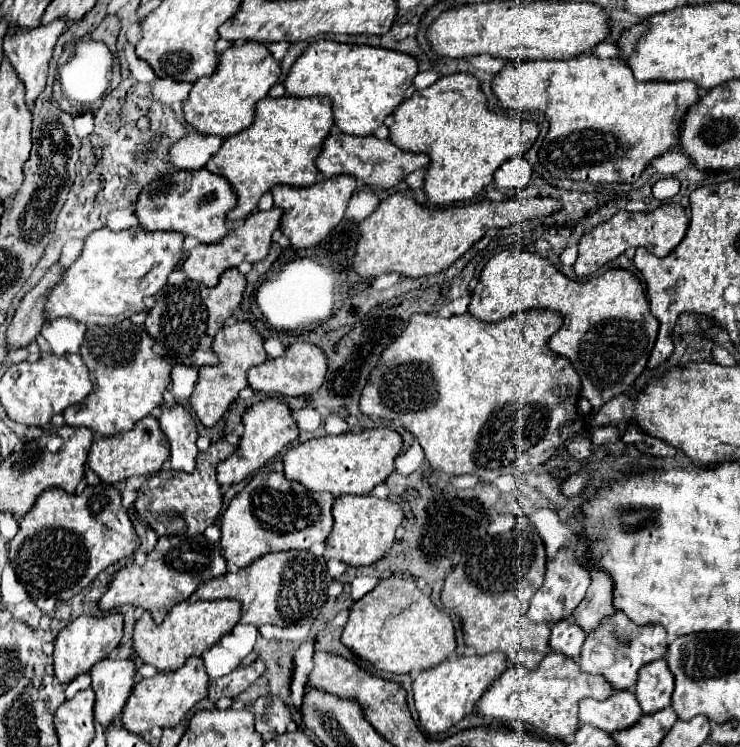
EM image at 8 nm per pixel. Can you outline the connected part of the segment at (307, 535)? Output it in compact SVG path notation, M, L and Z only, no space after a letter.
M256 473L220 517L224 559L236 567L246 567L270 551L310 549L312 543L324 541L332 531L332 503L334 495L314 493L296 481L288 481L282 473Z

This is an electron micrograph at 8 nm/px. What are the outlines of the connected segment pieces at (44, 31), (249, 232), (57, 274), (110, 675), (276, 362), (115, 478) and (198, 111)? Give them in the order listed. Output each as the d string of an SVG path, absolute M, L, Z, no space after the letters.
M54 21L54 23L48 23L46 27L36 27L32 31L10 31L6 33L4 37L4 57L10 61L10 65L14 67L18 79L24 83L26 87L26 105L32 109L38 95L44 91L44 85L46 85L46 75L48 75L48 61L52 57L52 51L54 51L54 45L56 45L56 39L60 37L60 33L64 31L66 23L62 21Z
M274 207L270 211L258 211L258 213L248 215L244 219L244 223L240 227L236 227L236 229L230 229L228 235L222 241L218 241L214 245L198 245L198 247L194 247L190 251L188 259L178 269L184 271L190 281L198 281L198 283L204 283L206 287L214 287L218 283L222 271L226 271L230 267L238 267L242 261L256 263L256 261L260 261L260 259L264 259L268 255L270 237L278 229L280 217L282 217L282 211L278 207Z
M56 265L50 267L50 271L42 277L42 281L22 297L22 301L6 329L8 349L28 347L34 341L34 337L40 333L40 327L44 323L42 307L44 307L46 295L60 281L62 273L64 273L64 269L60 269Z
M102 659L92 667L92 689L96 693L94 721L98 727L110 727L122 713L132 689L136 669L130 659Z
M294 343L278 359L266 359L266 363L248 371L248 385L256 393L272 393L284 397L302 397L314 393L326 375L326 355L320 347L312 343Z
M148 415L140 419L130 431L116 435L116 437L102 437L96 443L92 443L88 453L88 465L90 469L106 483L118 483L126 481L134 475L150 475L162 469L164 461L168 459L168 443L164 433L160 431L158 419L154 415Z
M250 41L242 43L240 47L230 47L220 55L216 71L192 85L192 91L182 107L184 119L190 127L204 135L236 135L252 125L256 103L268 95L278 77L280 63L270 55L266 45Z

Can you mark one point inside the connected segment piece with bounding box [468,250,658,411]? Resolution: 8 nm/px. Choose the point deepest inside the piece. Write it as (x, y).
(608, 332)

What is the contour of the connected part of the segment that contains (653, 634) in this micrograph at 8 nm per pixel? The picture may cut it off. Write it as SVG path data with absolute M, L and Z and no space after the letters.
M614 613L612 617L604 619L602 625L588 635L582 655L580 655L580 669L592 675L602 675L608 679L608 683L618 689L632 689L636 685L636 677L640 667L644 667L650 661L662 659L666 655L668 643L666 643L666 631L658 625L636 625L632 619L628 619L624 613Z

